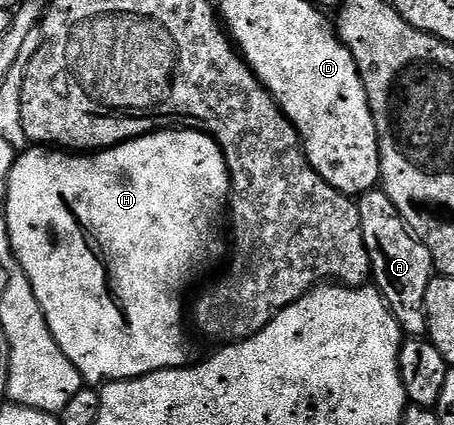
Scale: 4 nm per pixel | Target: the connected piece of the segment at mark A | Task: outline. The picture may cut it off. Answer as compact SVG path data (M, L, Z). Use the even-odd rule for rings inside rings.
M364 192L357 197L356 203L360 214L360 230L370 259L373 283L385 298L392 318L396 318L403 333L410 338L425 337L428 332L426 295L428 286L436 279L436 269L428 246L421 244L417 236L411 232L400 210L392 206L392 198L388 198L386 192Z

